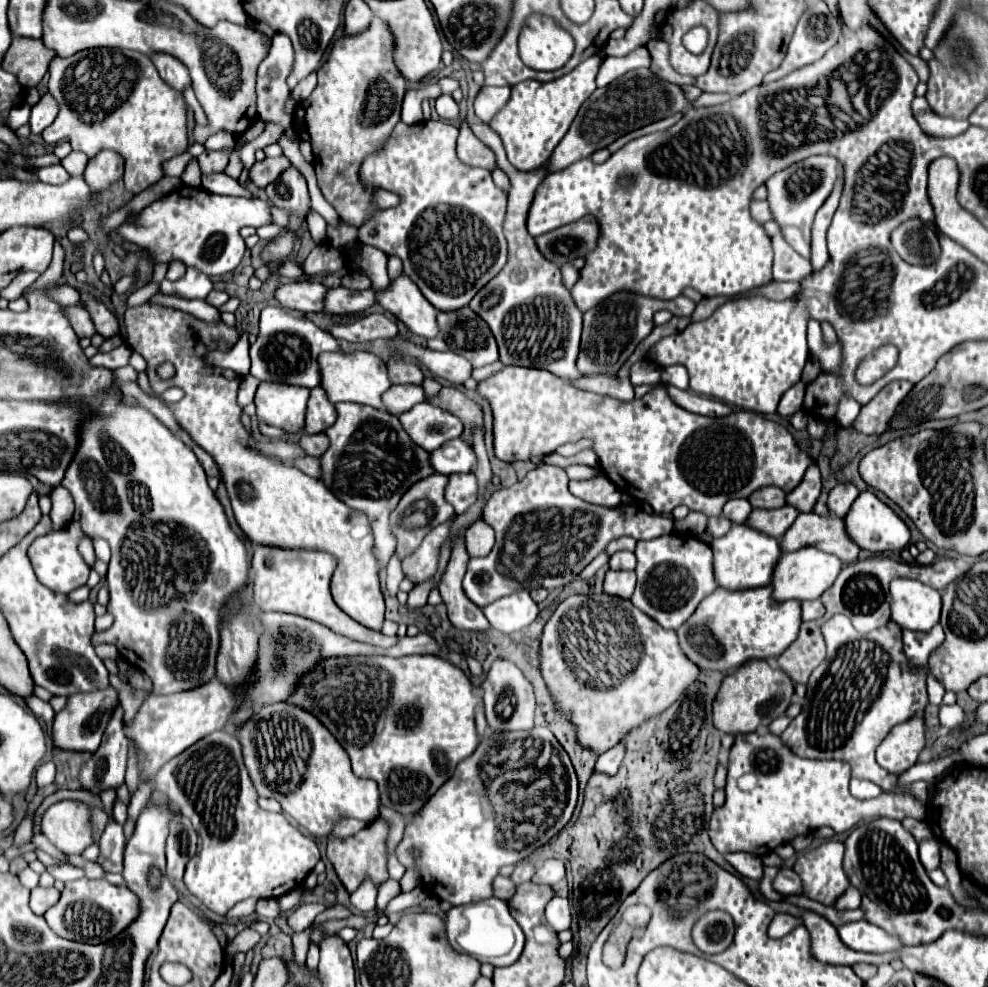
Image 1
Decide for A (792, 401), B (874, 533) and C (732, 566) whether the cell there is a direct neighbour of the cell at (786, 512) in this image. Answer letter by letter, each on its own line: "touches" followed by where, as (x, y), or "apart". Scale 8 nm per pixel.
A: apart
B: apart
C: touches (761, 531)

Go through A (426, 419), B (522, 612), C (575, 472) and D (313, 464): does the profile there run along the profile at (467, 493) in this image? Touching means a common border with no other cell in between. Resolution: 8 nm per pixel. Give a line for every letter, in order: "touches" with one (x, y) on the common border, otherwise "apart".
A: apart
B: apart
C: apart
D: apart

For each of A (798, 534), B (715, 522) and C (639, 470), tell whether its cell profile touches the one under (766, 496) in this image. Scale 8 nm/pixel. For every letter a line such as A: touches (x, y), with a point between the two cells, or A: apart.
A: apart
B: apart
C: touches (767, 485)

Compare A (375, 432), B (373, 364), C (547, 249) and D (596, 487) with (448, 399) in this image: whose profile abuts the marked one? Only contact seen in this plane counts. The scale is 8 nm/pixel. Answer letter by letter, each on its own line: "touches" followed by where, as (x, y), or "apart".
A: apart
B: apart
C: apart
D: apart

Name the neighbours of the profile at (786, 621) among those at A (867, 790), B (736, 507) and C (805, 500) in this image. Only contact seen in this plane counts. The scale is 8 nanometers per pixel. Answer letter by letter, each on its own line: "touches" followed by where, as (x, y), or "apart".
A: apart
B: apart
C: apart

